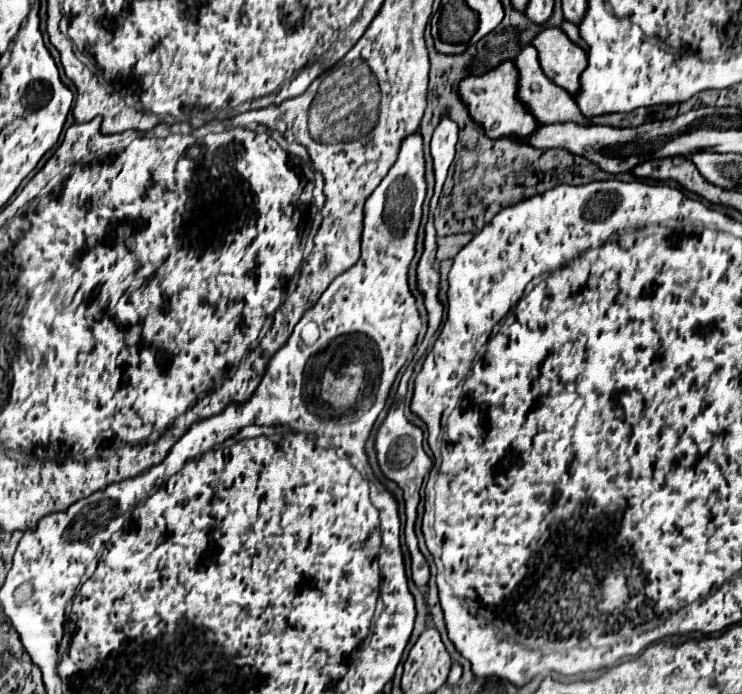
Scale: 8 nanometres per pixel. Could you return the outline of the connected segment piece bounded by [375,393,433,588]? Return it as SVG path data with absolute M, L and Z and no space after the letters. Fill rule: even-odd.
M404 394L396 397L396 402L387 413L386 418L381 424L381 428L377 430L377 436L375 436L375 452L377 452L377 462L379 462L379 468L383 472L383 476L387 480L393 480L401 490L403 490L403 498L405 498L405 514L407 514L407 520L405 520L405 544L409 548L409 554L411 554L411 578L415 582L417 588L421 586L427 586L429 582L429 564L427 560L423 558L423 554L419 552L419 546L417 546L417 538L415 538L415 518L417 518L417 504L419 504L419 488L423 484L423 478L425 474L429 474L431 470L431 460L429 456L423 452L423 432L417 428L417 426L411 426L407 422L404 416Z

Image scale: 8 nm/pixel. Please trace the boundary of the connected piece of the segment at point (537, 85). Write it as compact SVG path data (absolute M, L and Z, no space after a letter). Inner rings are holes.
M533 46L521 48L519 56L515 58L515 68L519 72L519 102L527 104L527 108L531 108L531 114L535 114L535 120L539 120L539 124L561 124L561 122L577 122L577 124L589 124L587 118L583 118L583 114L579 112L573 96L569 92L565 92L563 88L555 86L539 68L539 60L537 60L537 50Z

